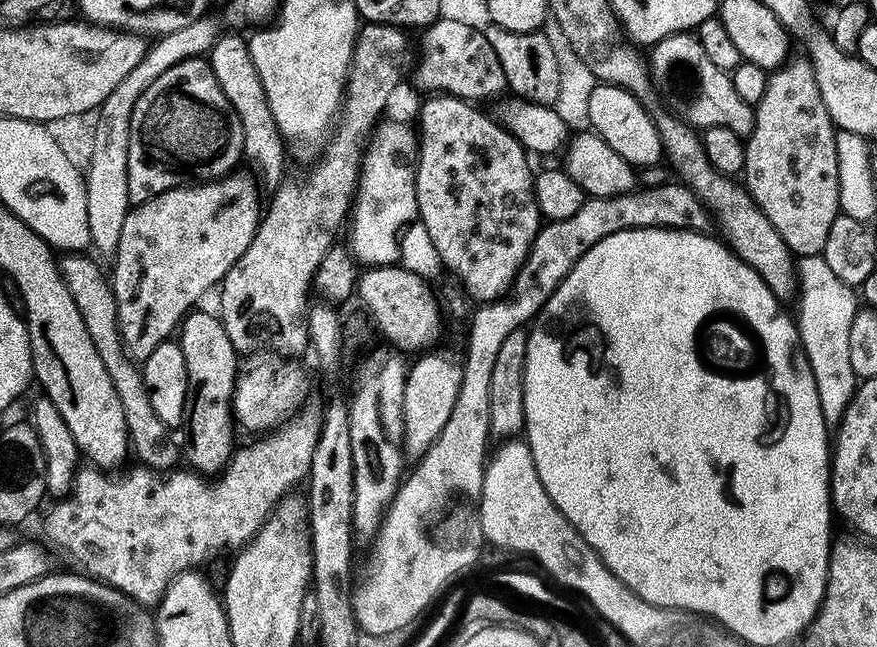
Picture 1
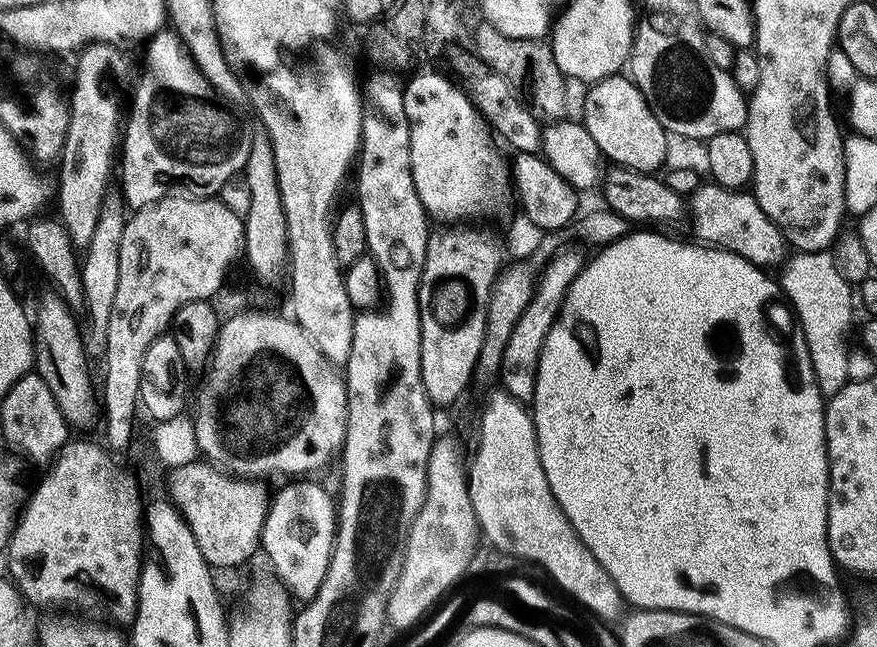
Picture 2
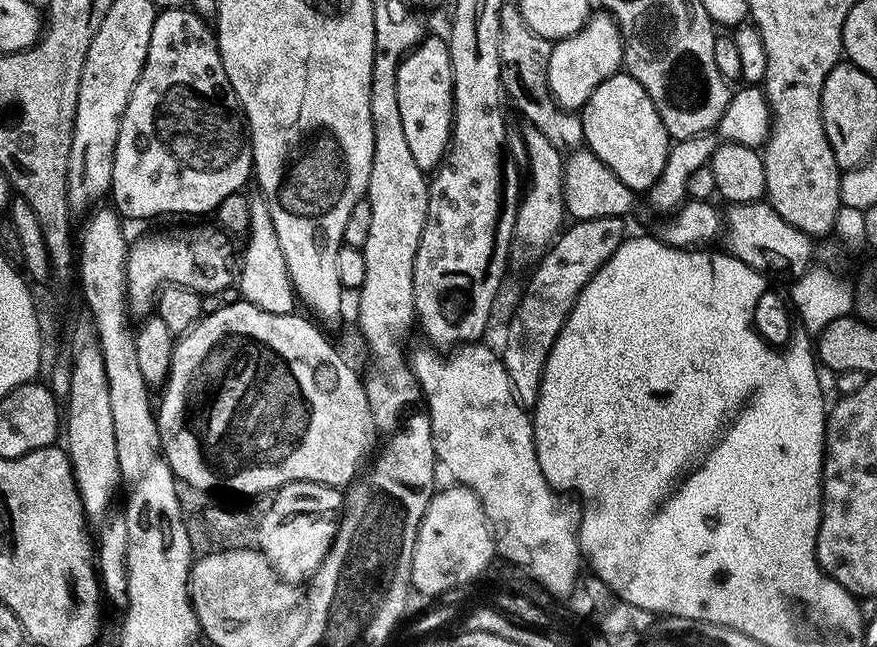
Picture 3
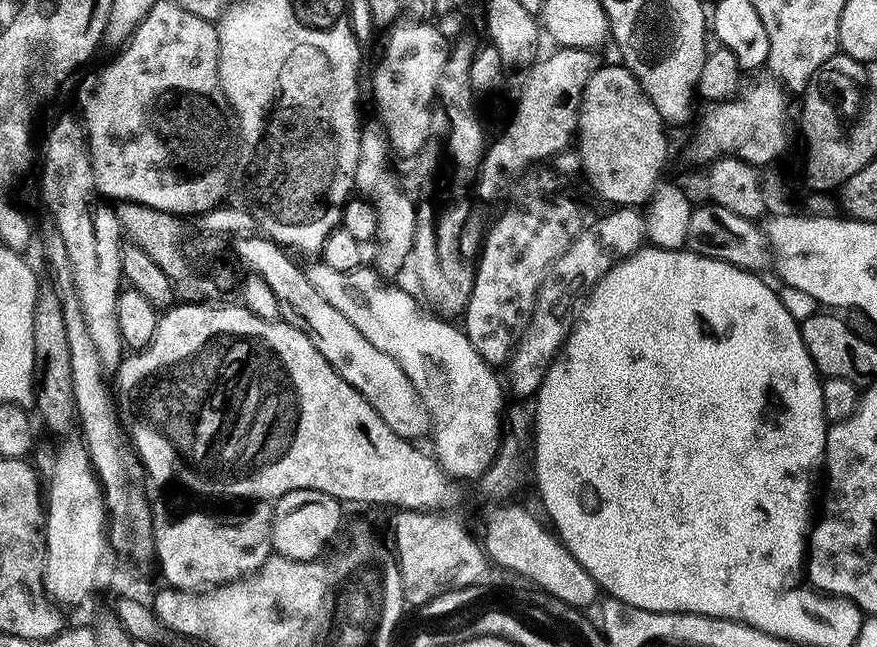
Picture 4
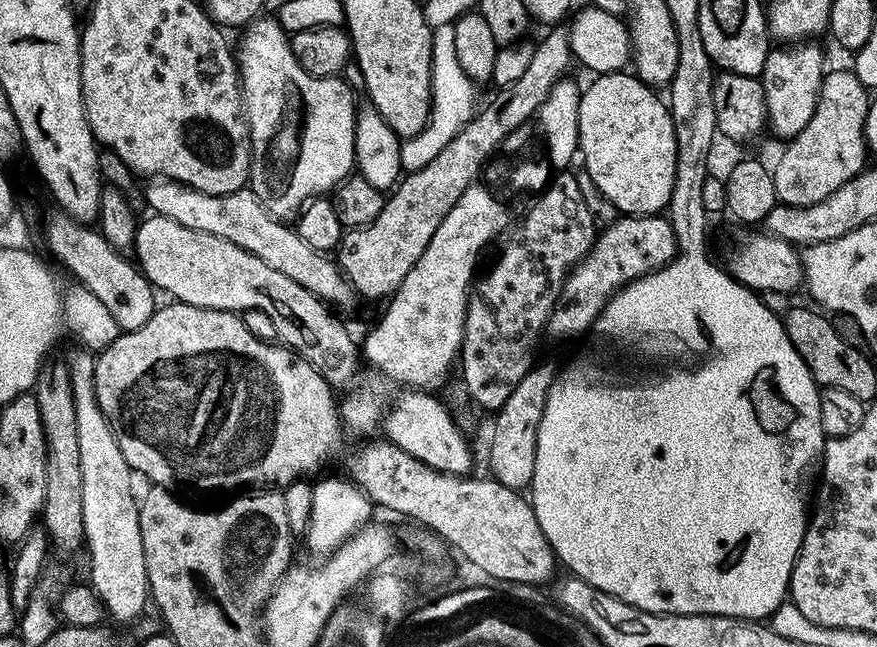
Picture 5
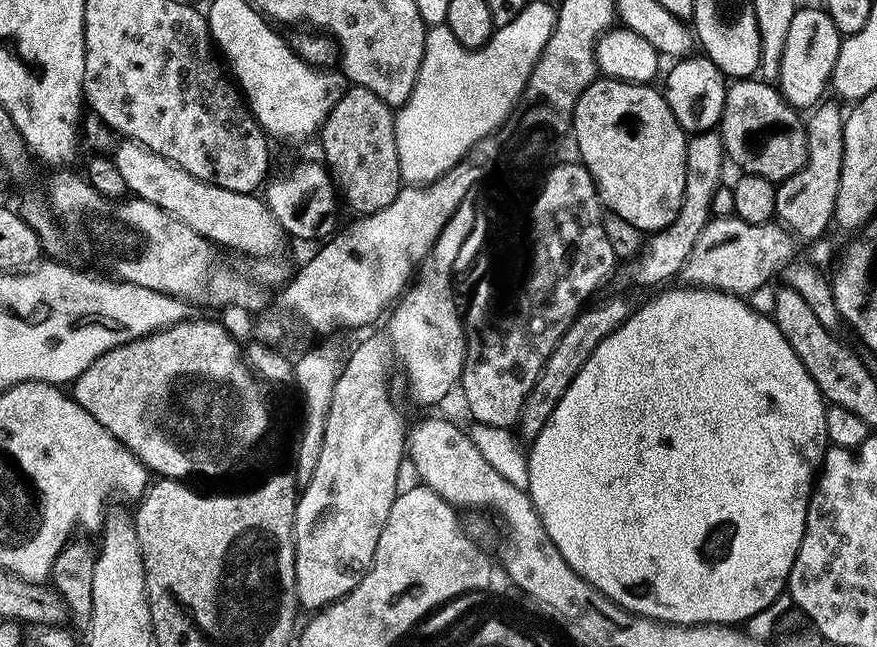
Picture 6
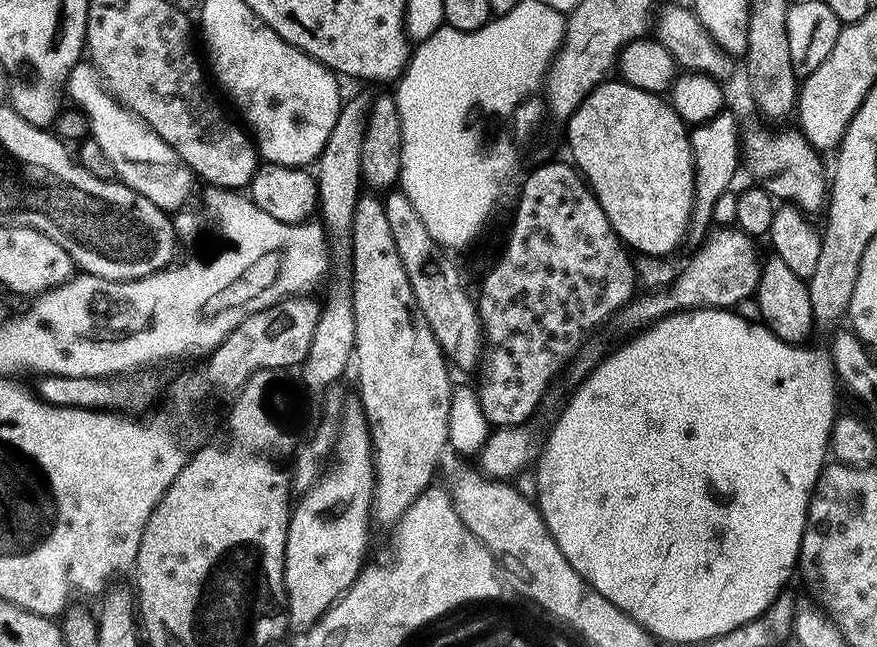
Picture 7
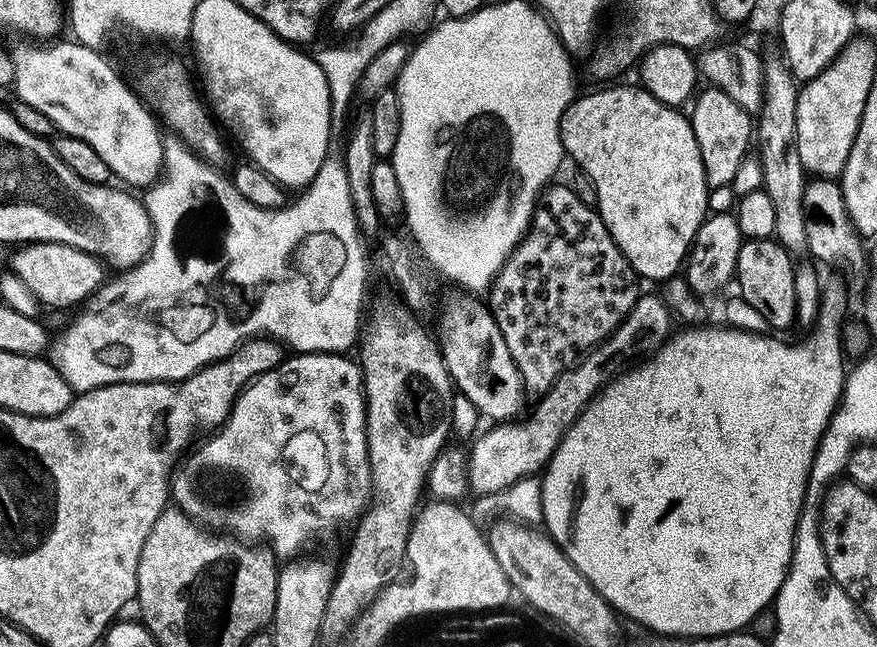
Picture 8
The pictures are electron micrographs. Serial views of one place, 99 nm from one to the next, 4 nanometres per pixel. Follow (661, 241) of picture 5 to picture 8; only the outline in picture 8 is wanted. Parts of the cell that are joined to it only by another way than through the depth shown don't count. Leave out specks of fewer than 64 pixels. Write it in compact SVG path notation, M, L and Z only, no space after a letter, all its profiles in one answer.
M719 87L705 88L704 93L701 91L691 101L690 119L694 138L698 142L698 154L702 154L702 166L708 176L708 187L714 189L731 185L735 175L738 174L738 166L742 166L742 162L749 155L748 147L751 144L753 147L754 144L754 120Z

